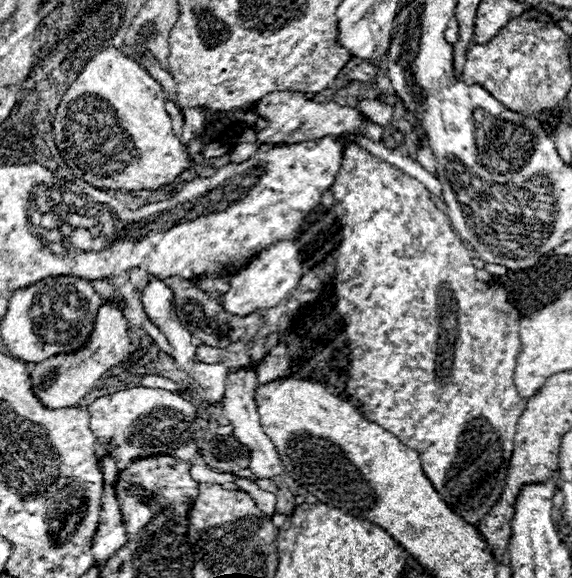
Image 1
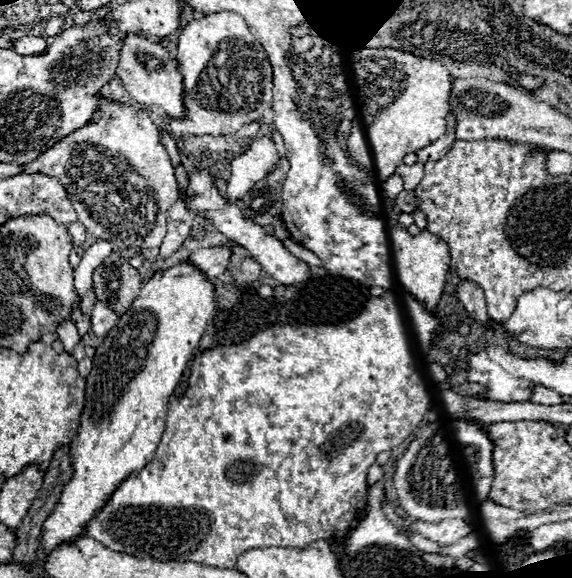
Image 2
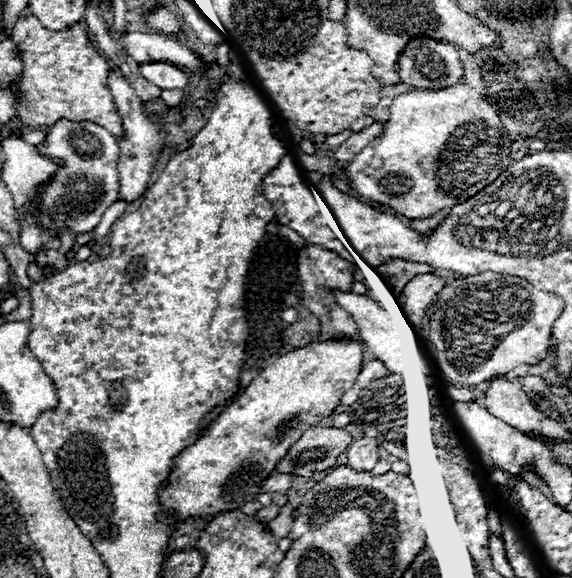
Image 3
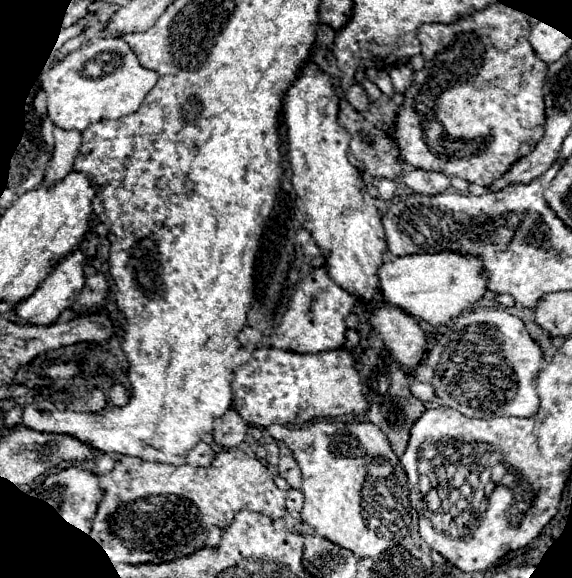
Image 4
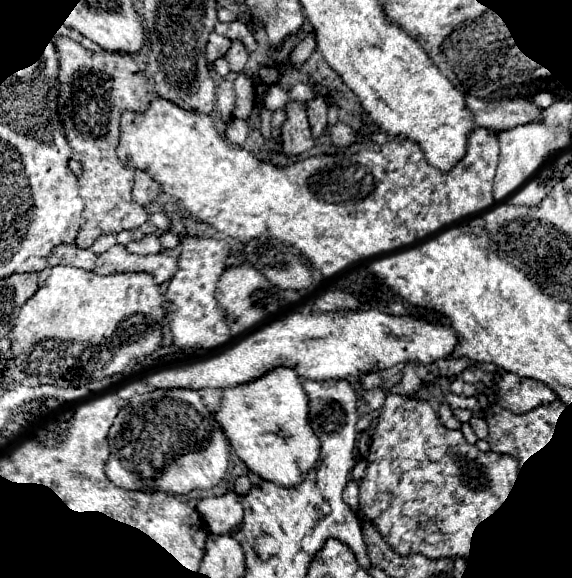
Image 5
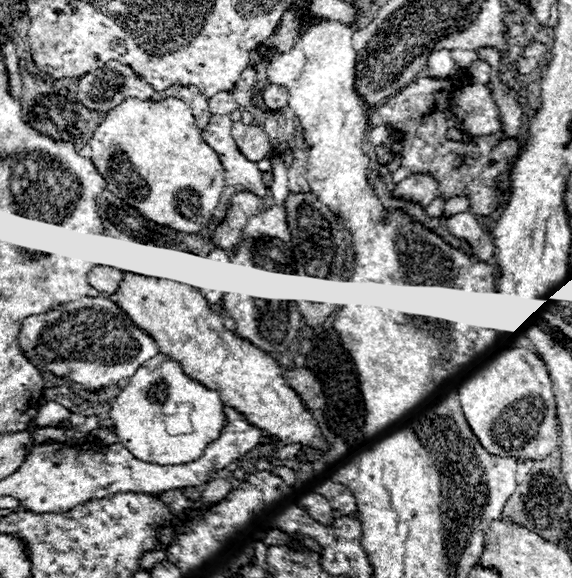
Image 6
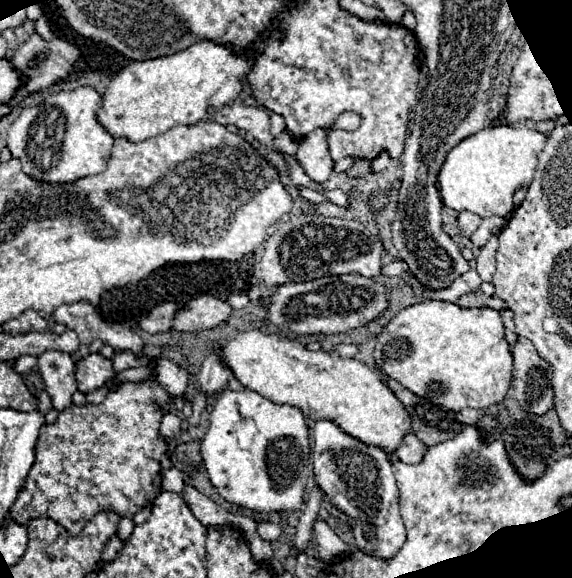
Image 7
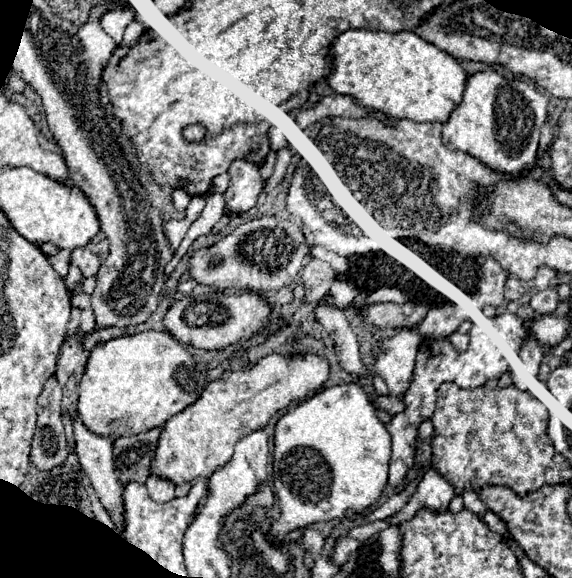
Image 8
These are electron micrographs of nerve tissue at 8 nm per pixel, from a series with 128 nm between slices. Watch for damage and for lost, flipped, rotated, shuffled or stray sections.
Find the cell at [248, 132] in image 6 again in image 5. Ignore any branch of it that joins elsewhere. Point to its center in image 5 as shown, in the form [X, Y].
[150, 245]

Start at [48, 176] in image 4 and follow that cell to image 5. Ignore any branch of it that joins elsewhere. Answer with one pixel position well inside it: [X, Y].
[500, 115]

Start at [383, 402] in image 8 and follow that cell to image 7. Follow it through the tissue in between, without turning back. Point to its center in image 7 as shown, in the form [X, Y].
[170, 423]

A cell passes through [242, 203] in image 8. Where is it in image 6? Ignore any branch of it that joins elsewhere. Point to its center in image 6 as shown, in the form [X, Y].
[421, 187]

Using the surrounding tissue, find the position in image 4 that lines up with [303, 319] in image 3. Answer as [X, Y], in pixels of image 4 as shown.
[309, 268]

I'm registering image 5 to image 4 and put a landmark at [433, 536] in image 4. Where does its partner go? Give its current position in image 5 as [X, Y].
[9, 405]

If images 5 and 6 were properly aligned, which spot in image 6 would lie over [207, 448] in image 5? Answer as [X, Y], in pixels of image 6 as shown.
[108, 379]

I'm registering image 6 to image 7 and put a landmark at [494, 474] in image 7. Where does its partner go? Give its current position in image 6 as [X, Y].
[34, 175]

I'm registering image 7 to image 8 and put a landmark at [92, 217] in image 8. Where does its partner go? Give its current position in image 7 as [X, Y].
[460, 185]

